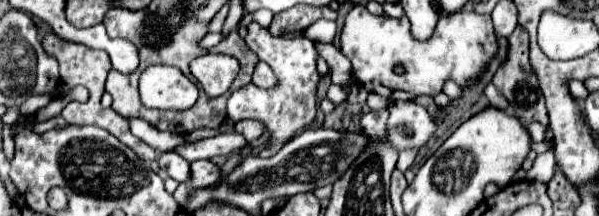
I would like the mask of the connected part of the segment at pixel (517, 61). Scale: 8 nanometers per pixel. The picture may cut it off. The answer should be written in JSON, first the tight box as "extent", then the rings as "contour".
{"extent":[494,26,548,128],"contour":[[[516,26],[516,30],[510,34],[510,52],[508,52],[508,60],[498,68],[498,72],[494,74],[494,86],[500,90],[500,94],[510,102],[510,106],[514,108],[516,118],[522,118],[524,122],[540,122],[548,128],[548,114],[546,114],[546,104],[544,104],[544,96],[538,88],[538,78],[532,72],[530,60],[528,60],[528,36],[526,30],[522,26]]]}

